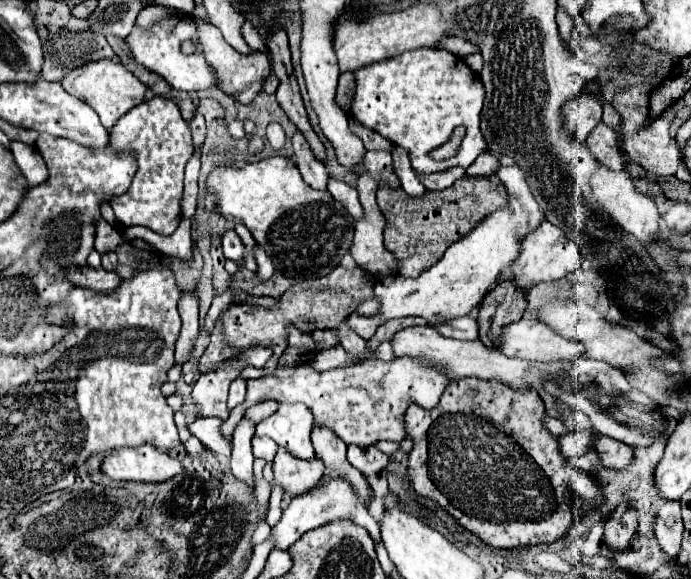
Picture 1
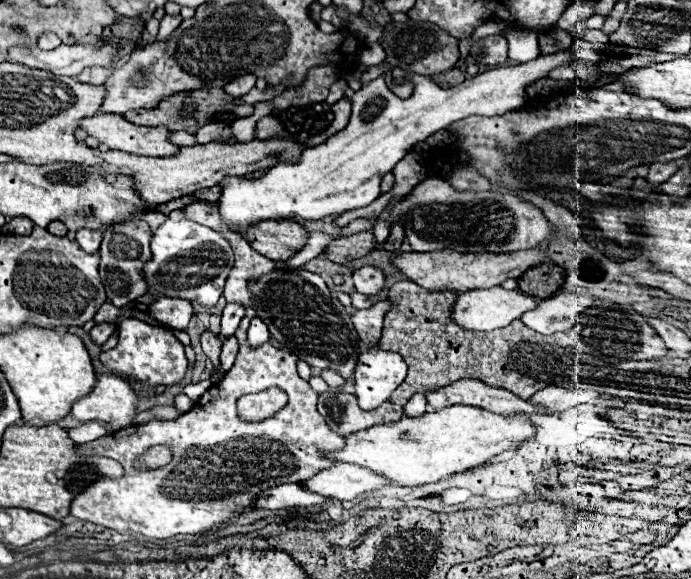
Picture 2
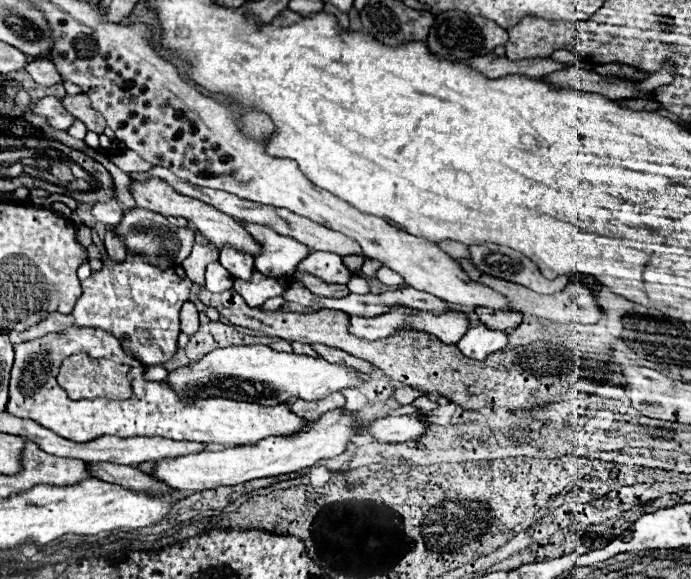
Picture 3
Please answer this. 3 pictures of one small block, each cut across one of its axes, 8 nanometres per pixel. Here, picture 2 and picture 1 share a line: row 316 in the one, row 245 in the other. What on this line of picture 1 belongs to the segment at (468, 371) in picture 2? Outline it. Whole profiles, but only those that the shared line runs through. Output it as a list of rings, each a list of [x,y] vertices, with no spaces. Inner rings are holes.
[[[464,176],[446,190],[426,190],[422,196],[408,196],[402,188],[380,184],[378,206],[386,218],[384,244],[398,260],[398,274],[416,278],[434,266],[446,248],[474,230],[490,212],[506,206],[508,194],[498,176]]]

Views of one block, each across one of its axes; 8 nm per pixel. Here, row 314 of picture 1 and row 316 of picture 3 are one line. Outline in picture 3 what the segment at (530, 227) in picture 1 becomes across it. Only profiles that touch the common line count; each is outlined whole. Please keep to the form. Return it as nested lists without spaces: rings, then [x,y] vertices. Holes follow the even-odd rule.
[[[418,310],[416,314],[406,318],[406,324],[414,330],[422,330],[434,334],[444,344],[456,344],[468,330],[468,318],[462,312],[448,312],[448,314],[432,314]],[[390,312],[390,314],[380,314],[374,318],[350,316],[348,332],[352,336],[364,338],[364,340],[382,340],[382,338],[392,336],[400,328],[404,328],[404,314],[402,312]]]

